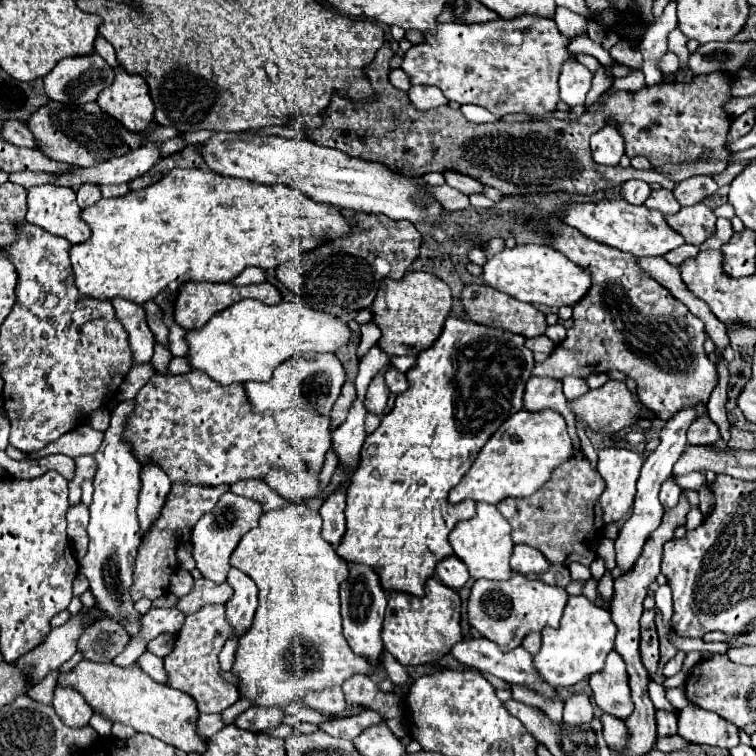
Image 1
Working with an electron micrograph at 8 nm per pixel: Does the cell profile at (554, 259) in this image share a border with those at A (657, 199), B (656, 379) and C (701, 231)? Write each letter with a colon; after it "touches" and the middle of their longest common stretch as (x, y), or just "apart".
A: apart
B: touches (577, 265)
C: apart

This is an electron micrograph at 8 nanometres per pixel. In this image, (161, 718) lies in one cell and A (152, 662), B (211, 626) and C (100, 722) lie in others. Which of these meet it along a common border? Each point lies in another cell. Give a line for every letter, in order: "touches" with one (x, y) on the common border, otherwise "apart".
A: touches (149, 675)
B: touches (185, 693)
C: touches (104, 717)

